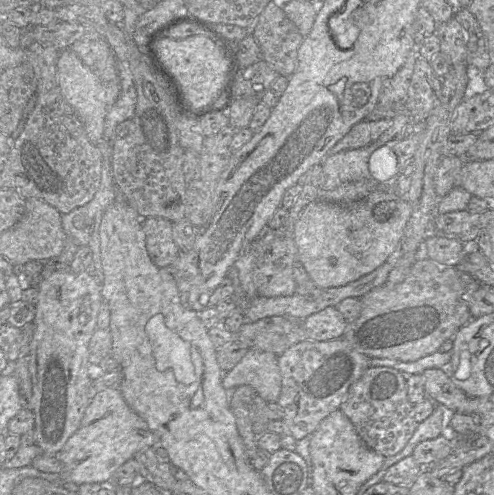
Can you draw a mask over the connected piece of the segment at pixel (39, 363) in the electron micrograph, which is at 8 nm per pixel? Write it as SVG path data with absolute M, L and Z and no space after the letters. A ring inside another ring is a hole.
M61 270L38 283L39 296L30 341L29 372L32 381L33 437L43 454L55 455L78 430L85 411L94 396L96 369L89 362L88 346L102 305L101 284L87 271L73 273Z

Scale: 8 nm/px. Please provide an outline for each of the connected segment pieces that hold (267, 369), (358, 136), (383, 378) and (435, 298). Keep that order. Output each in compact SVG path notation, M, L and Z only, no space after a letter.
M249 350L232 370L224 373L222 385L229 392L238 386L249 385L266 402L277 402L282 386L278 356Z
M383 118L375 121L364 121L354 125L351 130L338 141L328 152L335 155L339 152L363 148L376 141L392 124L391 118Z
M369 367L349 388L340 404L366 446L384 457L399 453L420 423L414 419L414 405L408 400L407 377L390 367Z
M421 254L404 281L397 284L383 284L360 298L360 314L354 321L347 323L343 338L370 359L387 358L414 362L438 351L446 340L453 339L458 330L473 319L464 299L463 274L469 275L457 266L438 264Z

